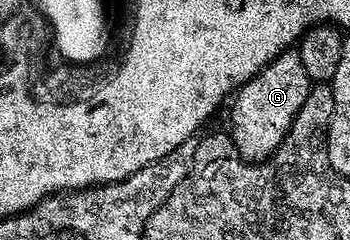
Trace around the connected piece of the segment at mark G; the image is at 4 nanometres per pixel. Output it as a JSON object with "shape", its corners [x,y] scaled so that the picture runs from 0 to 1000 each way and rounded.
{"shape":[[[820,208],[680,371],[666,404],[669,454],[657,467],[651,558],[700,667],[763,667],[794,621],[829,554],[834,508],[846,475],[857,475],[857,442],[869,442],[889,363],[891,342],[880,308],[869,308],[869,275],[857,275],[849,213]]]}

